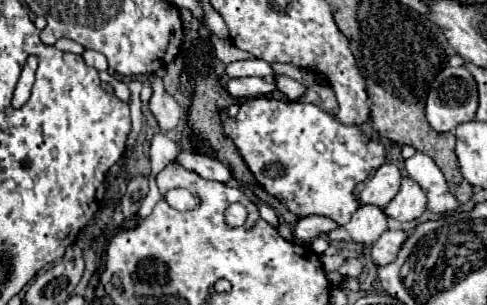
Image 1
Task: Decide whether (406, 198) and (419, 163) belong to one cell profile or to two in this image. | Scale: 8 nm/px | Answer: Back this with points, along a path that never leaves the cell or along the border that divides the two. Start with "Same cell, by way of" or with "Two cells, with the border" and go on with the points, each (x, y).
Two cells, with the border (405, 175), (415, 180), (418, 186), (425, 192), (427, 209)

